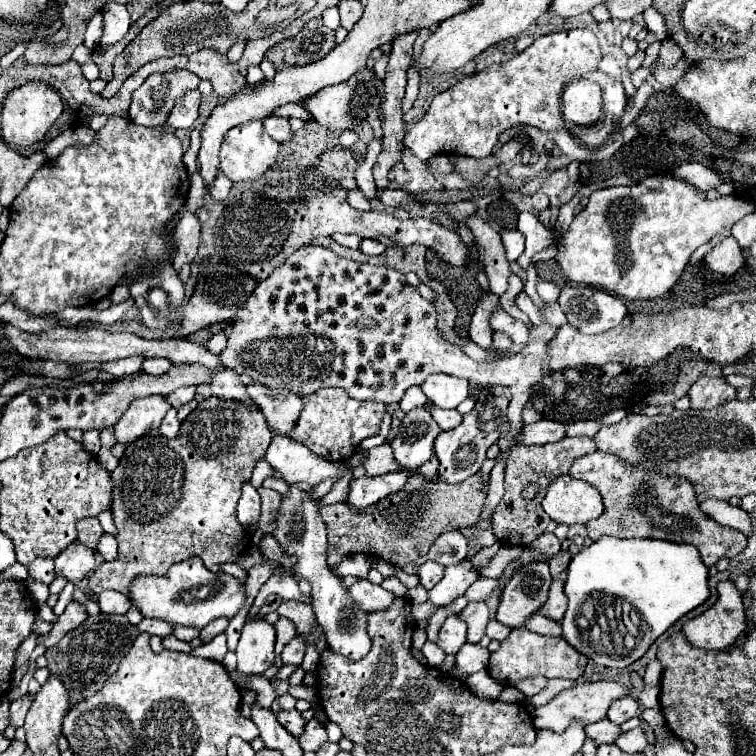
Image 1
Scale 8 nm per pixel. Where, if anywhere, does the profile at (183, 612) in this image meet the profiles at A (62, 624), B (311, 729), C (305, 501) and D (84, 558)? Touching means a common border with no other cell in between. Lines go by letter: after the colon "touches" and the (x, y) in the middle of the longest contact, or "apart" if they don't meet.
A: apart
B: apart
C: apart
D: apart

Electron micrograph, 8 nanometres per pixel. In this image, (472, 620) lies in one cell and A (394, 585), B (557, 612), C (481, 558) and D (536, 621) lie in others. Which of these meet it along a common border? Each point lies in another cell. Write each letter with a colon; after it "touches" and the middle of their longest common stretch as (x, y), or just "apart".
A: apart
B: apart
C: apart
D: apart

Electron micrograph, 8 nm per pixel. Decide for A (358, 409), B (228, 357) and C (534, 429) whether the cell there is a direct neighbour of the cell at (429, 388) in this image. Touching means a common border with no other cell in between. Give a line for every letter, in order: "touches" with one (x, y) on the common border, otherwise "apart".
A: apart
B: touches (449, 375)
C: apart

